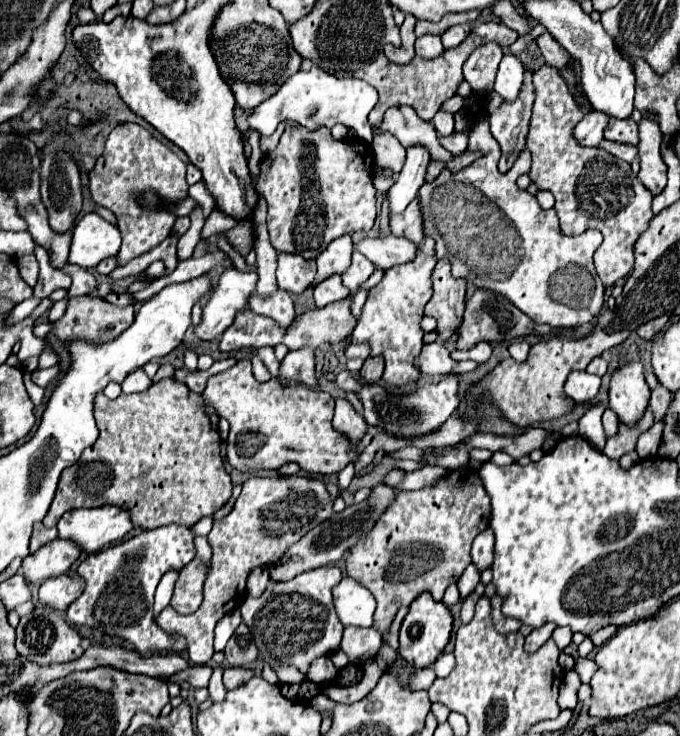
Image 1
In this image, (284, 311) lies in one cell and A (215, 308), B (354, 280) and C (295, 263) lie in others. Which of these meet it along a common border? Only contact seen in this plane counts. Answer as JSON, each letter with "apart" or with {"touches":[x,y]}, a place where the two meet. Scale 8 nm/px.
{"A":{"touches":[248,298]},"B":"apart","C":{"touches":[284,290]}}

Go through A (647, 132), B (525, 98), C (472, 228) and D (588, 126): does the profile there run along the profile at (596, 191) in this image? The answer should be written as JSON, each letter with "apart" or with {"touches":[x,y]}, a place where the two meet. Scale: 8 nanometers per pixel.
{"A":{"touches":[644,186]},"B":{"touches":[531,108]},"C":{"touches":[580,234]},"D":{"touches":[574,138]}}

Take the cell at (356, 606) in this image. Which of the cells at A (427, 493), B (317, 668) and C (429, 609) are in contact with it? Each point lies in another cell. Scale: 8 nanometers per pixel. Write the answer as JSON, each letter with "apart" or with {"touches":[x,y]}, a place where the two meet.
{"A":{"touches":[369,592]},"B":"apart","C":"apart"}

